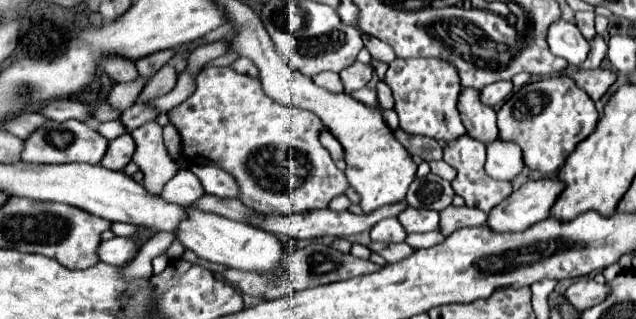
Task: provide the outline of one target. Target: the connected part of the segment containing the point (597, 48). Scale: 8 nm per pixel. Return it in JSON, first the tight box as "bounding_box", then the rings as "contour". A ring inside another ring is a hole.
{"bounding_box":[580,35,606,69],"contour":[[[594,35],[594,39],[590,39],[590,53],[588,53],[588,59],[580,65],[580,67],[586,67],[586,69],[594,69],[602,63],[602,59],[606,57],[606,41],[600,37],[600,35]]]}

